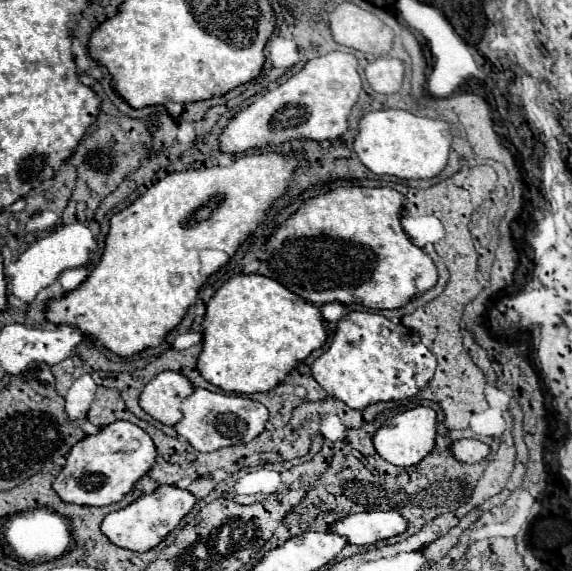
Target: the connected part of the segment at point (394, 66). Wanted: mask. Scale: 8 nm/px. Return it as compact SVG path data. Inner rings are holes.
M376 58L364 68L364 76L372 90L380 94L394 94L400 90L404 78L404 64L396 58Z

